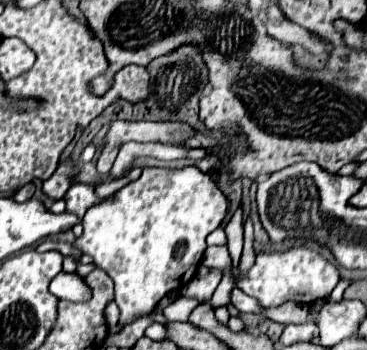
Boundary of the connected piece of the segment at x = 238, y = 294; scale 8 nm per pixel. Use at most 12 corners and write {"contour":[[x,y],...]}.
{"contour":[[234,279],[232,305],[238,311],[260,313],[266,307],[246,295]]}

